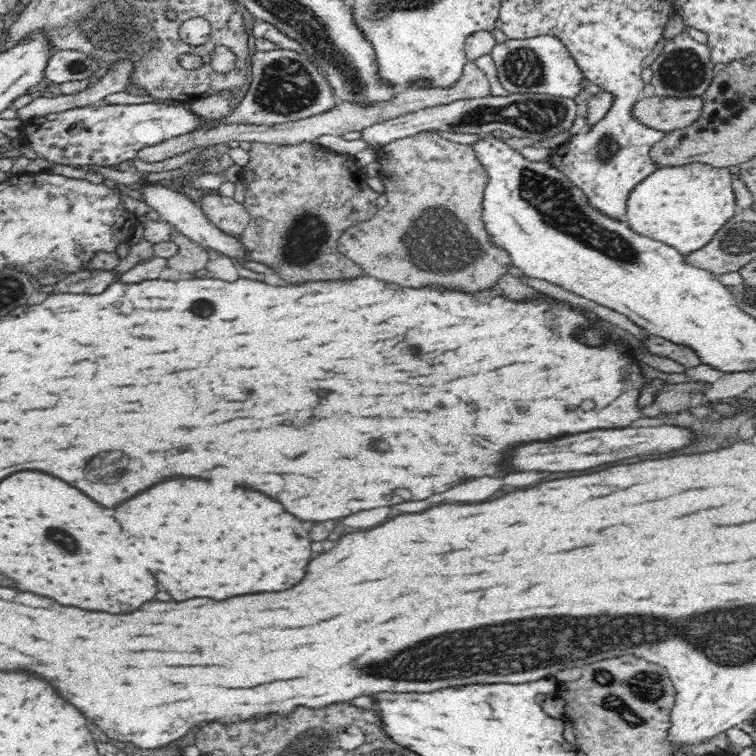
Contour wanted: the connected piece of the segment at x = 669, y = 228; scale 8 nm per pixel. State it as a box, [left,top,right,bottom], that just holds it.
[626,162,738,256]

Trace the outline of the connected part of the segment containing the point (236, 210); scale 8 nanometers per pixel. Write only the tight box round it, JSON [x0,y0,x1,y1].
[200,195,249,237]

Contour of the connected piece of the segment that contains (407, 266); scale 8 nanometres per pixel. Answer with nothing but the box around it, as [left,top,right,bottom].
[338,131,510,292]

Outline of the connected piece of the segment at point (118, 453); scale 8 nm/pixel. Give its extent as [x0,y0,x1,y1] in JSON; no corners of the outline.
[86,450,136,484]

